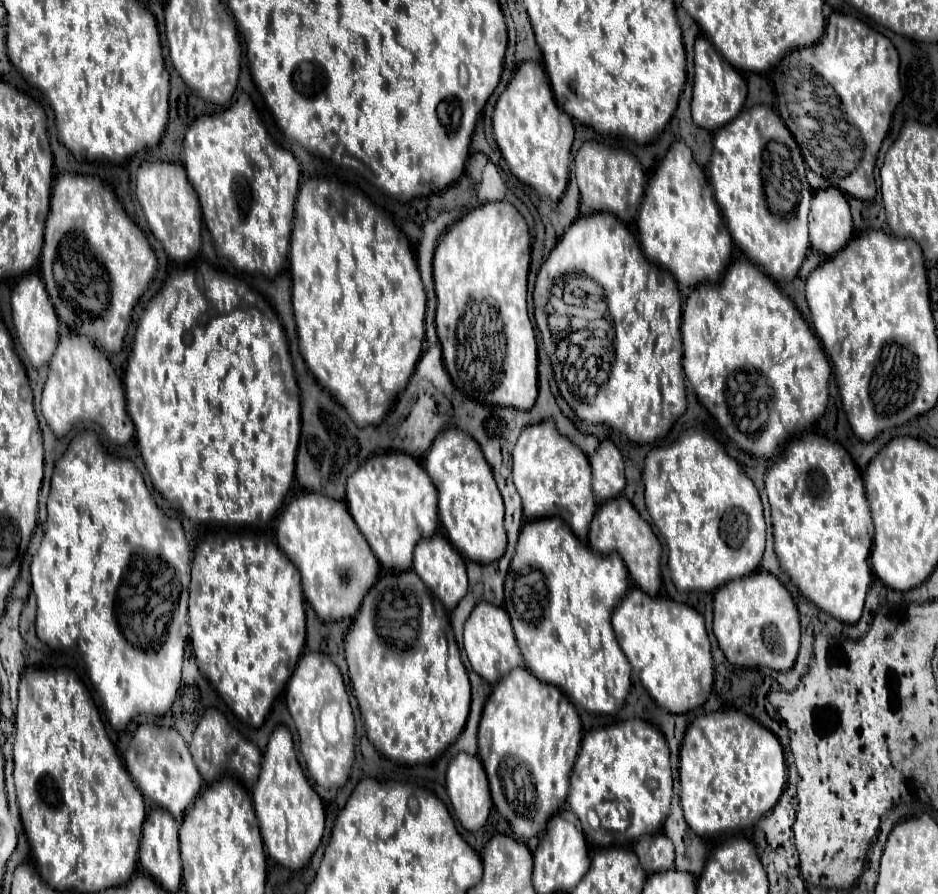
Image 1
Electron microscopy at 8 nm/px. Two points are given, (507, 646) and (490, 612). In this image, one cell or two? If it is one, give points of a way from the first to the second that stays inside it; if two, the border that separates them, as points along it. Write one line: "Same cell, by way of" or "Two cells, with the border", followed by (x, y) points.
Same cell, by way of (497, 643)

